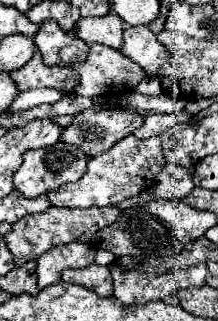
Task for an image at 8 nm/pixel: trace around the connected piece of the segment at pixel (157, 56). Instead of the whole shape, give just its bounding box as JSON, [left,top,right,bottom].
[120,25,170,77]

